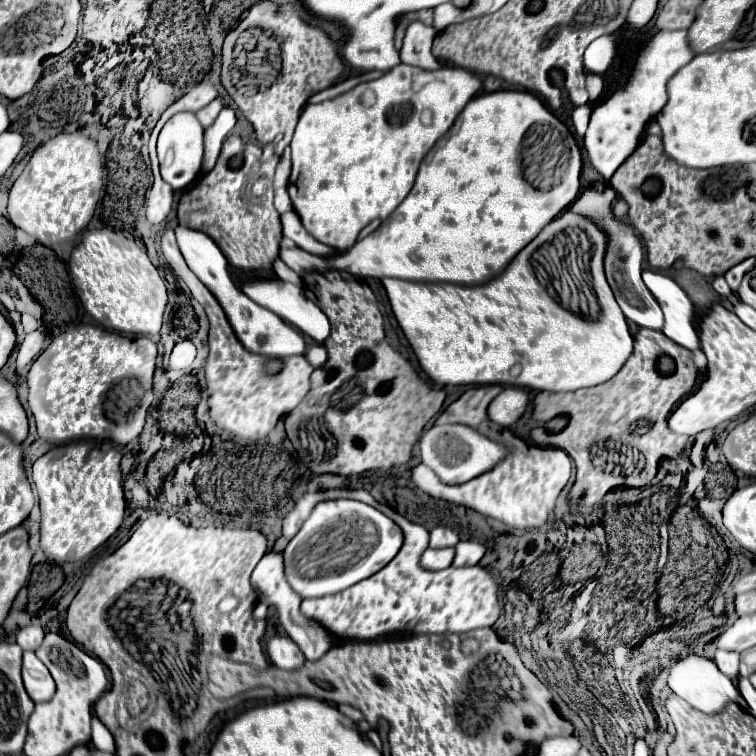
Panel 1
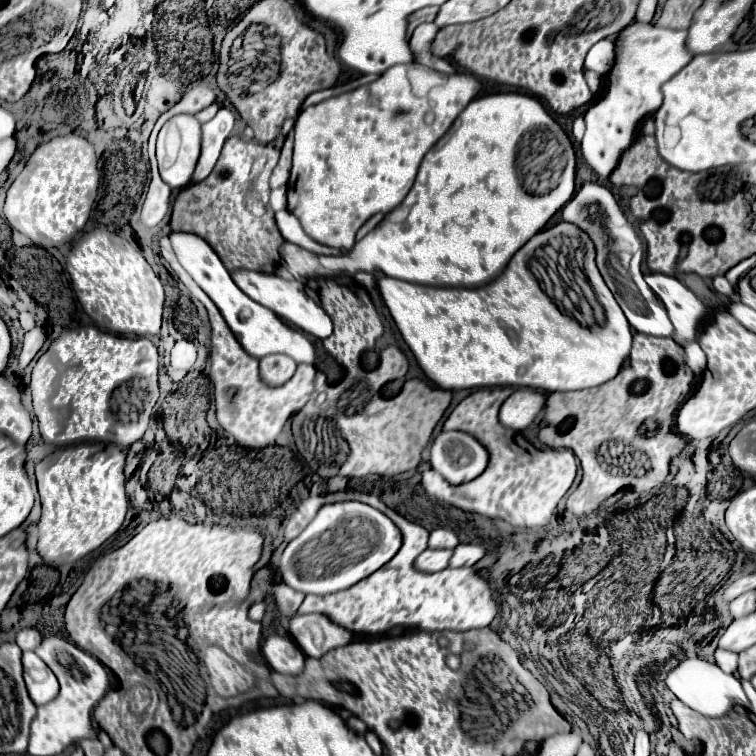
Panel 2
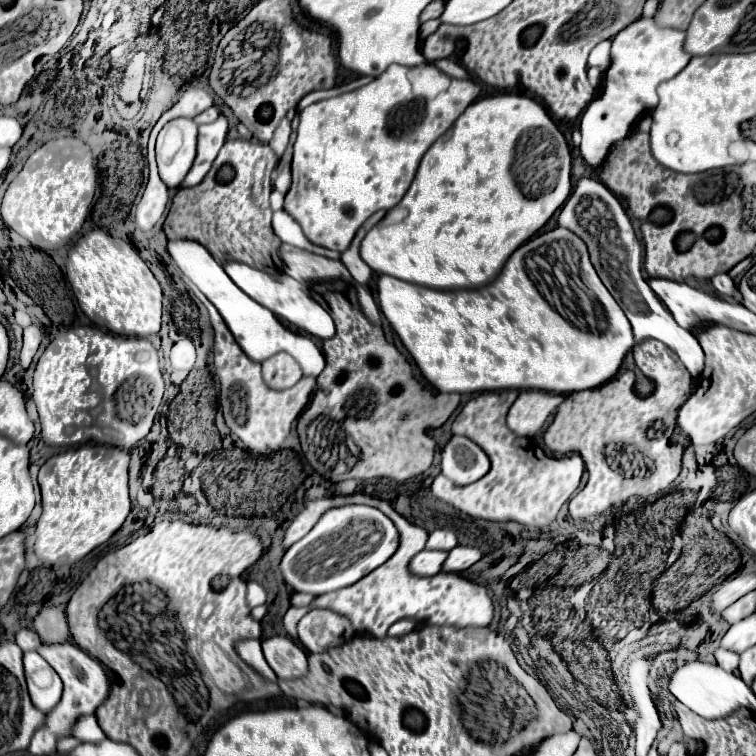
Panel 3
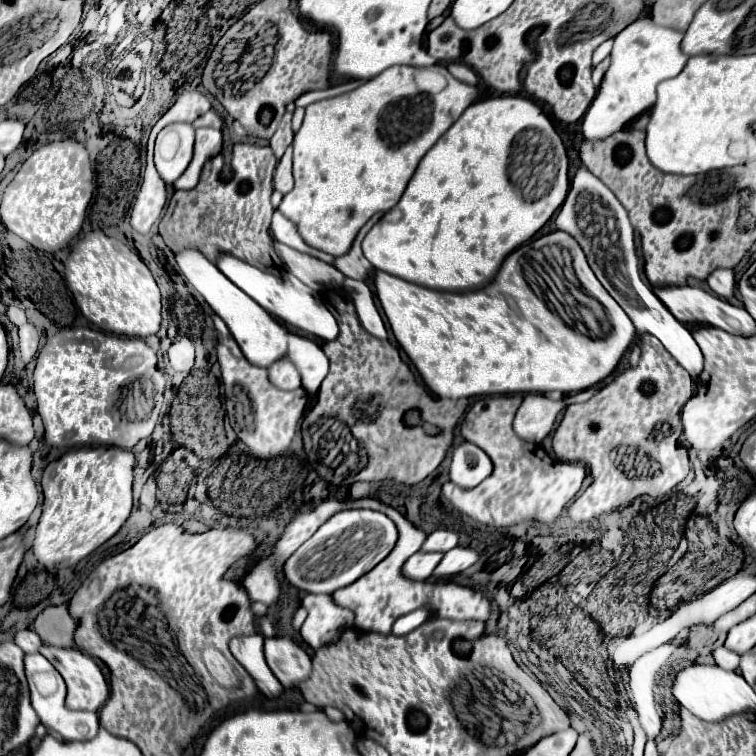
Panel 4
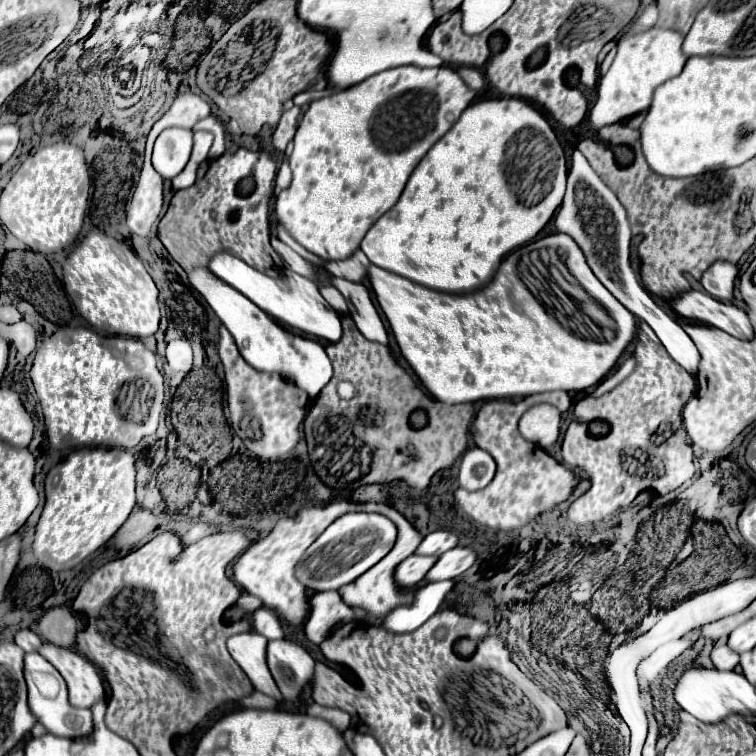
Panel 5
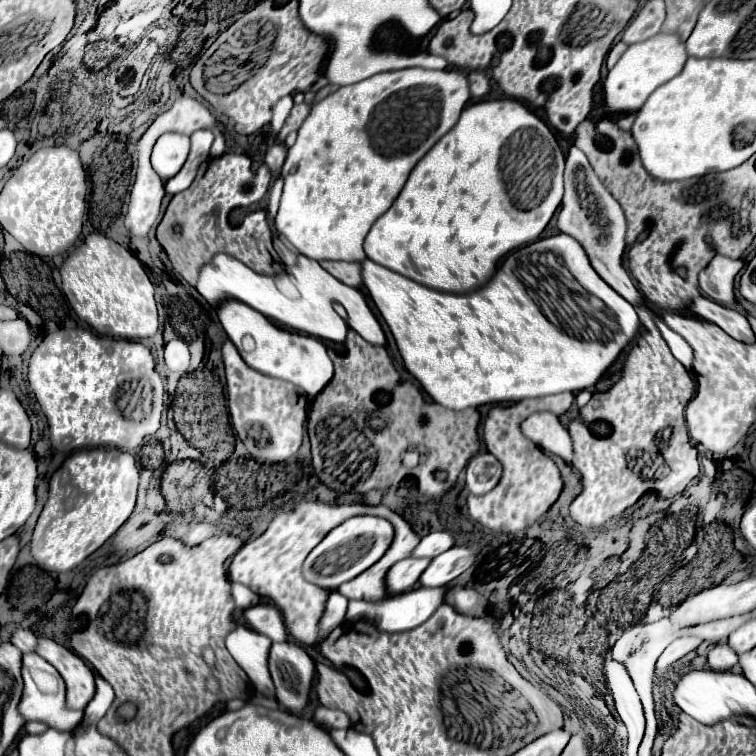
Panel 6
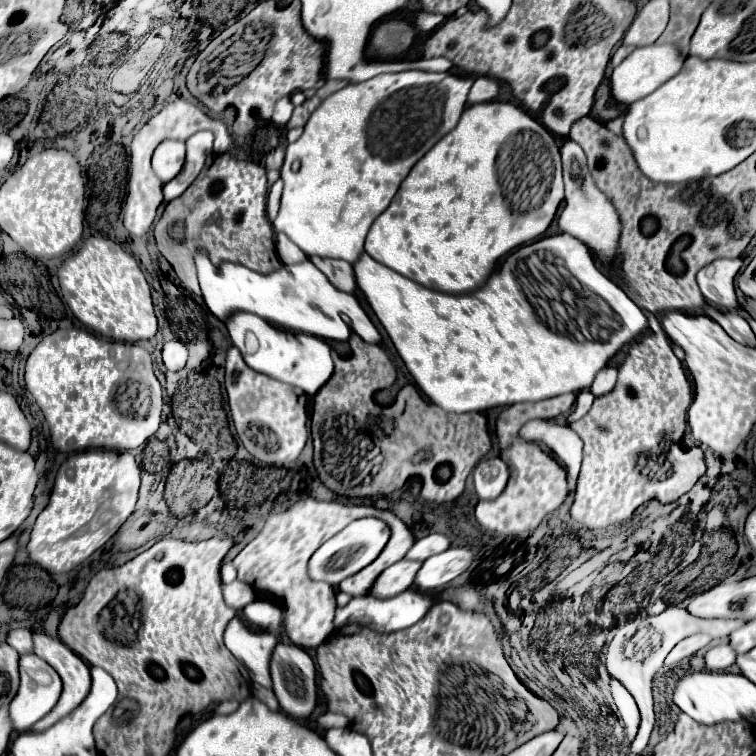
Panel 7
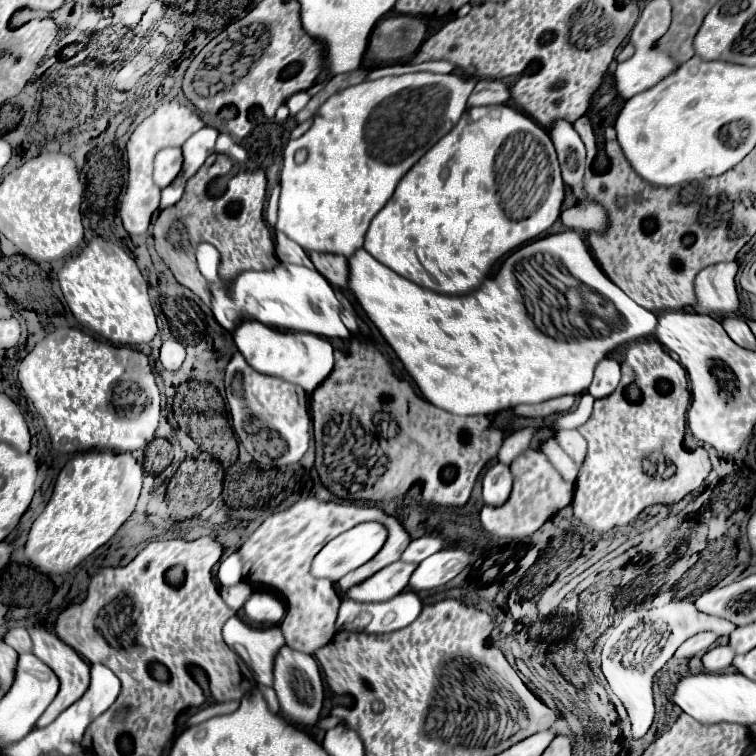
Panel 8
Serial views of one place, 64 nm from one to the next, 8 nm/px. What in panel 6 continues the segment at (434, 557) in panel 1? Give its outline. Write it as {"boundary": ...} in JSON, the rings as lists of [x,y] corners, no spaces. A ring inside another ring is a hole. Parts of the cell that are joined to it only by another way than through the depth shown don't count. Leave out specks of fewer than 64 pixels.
{"boundary":[[[406,558],[396,562],[388,576],[386,576],[386,586],[390,594],[402,594],[406,590],[410,590],[418,578],[422,576],[422,572],[428,568],[428,564],[432,562],[432,558]]]}

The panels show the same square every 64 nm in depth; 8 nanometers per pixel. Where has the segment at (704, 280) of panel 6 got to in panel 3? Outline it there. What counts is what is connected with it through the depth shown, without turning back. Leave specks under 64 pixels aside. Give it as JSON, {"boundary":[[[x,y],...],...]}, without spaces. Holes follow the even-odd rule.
{"boundary":[[[716,274],[714,278],[712,278],[712,286],[716,288],[716,292],[718,294],[722,294],[722,296],[732,296],[734,294],[734,282],[732,282],[732,278],[728,276],[728,274]]]}

